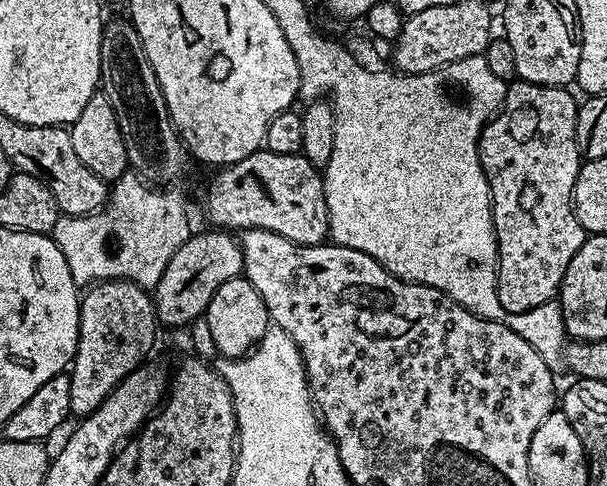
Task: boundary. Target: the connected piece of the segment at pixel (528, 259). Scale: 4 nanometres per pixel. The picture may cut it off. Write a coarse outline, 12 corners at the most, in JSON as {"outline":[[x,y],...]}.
{"outline":[[513,80],[477,151],[497,295],[539,310],[587,231],[572,89]]}

